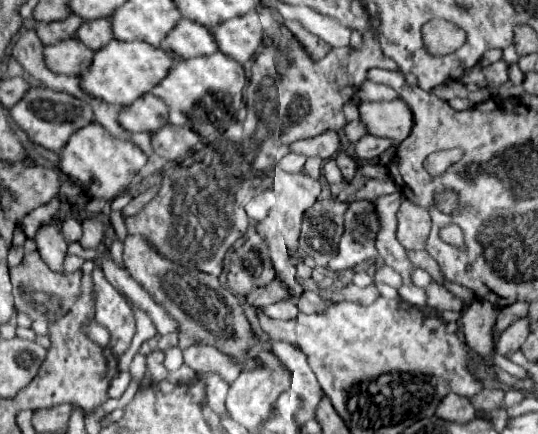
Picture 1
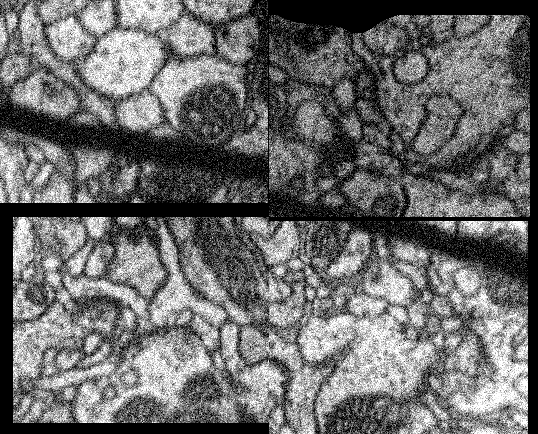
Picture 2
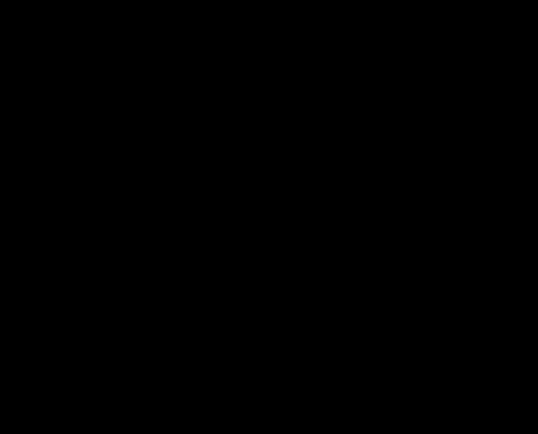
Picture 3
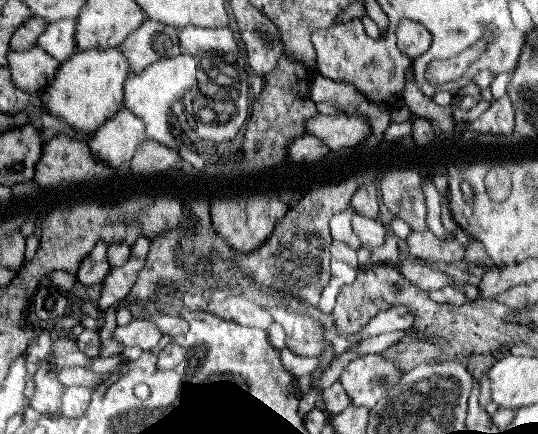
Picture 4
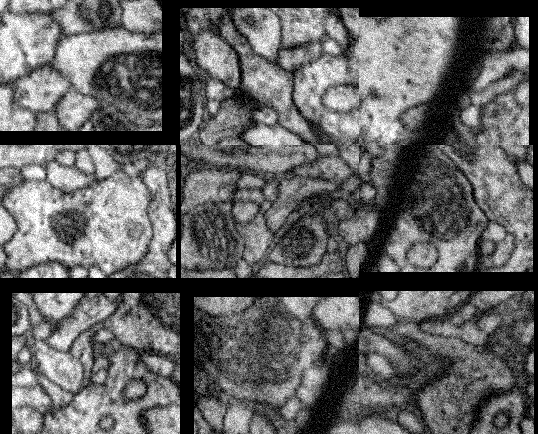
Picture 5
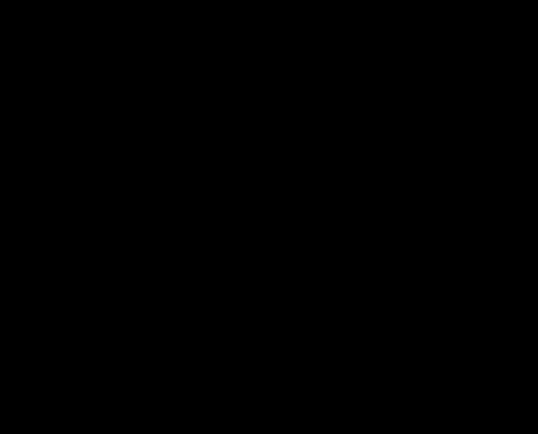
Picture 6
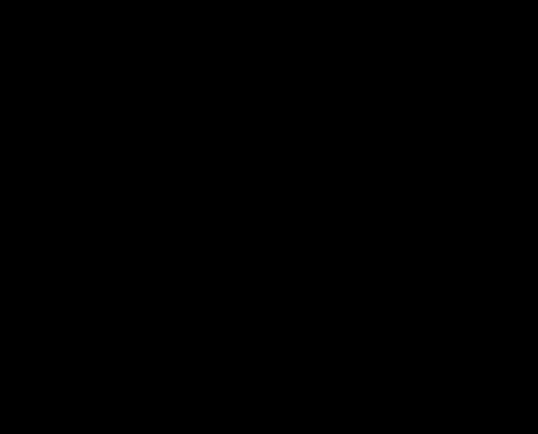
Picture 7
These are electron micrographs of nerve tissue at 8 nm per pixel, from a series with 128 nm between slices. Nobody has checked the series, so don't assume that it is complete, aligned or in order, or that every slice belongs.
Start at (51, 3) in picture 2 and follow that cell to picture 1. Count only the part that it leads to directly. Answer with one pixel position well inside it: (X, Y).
(49, 33)

